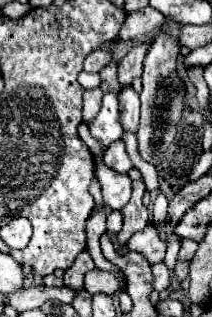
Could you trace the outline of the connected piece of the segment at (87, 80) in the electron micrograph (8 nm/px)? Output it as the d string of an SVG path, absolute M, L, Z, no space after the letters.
M82 71L82 73L78 75L78 83L80 83L84 89L94 89L94 87L100 85L100 77L98 77L96 73L86 73L86 71Z

